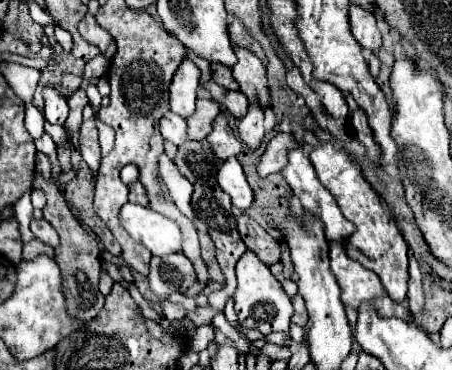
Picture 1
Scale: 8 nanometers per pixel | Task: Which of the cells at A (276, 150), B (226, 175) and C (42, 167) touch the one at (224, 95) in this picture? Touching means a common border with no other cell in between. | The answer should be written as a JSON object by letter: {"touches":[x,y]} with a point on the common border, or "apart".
{"A":"apart","B":"apart","C":"apart"}

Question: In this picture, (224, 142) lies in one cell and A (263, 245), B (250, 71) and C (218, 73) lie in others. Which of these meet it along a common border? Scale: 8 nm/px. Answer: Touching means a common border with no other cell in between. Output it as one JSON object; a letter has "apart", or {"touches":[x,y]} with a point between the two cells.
{"A":"apart","B":"apart","C":"apart"}

